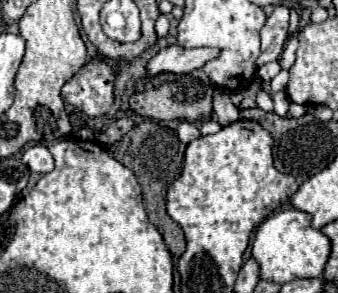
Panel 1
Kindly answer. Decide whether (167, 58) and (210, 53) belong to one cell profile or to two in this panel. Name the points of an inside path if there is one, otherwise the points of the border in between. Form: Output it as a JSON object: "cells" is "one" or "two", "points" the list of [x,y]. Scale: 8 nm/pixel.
{"cells":"one","points":[[182,62]]}

